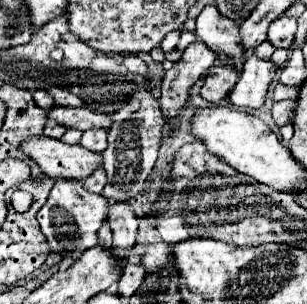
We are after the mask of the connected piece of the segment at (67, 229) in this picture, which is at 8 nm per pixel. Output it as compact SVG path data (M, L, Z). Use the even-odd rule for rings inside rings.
M56 181L46 205L36 215L40 229L42 229L44 237L48 239L50 251L64 257L64 253L70 253L70 251L84 253L92 247L98 247L100 245L98 231L108 219L108 207L110 207L108 199L104 199L102 195L92 195L92 193L84 191L82 183Z

